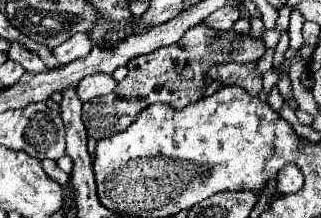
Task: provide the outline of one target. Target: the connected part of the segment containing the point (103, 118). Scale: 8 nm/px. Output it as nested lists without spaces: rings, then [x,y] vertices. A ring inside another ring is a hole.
[[[196,25],[188,29],[176,45],[168,45],[156,49],[154,53],[140,55],[128,61],[128,75],[116,85],[110,95],[96,97],[94,101],[86,101],[82,107],[82,121],[86,131],[94,139],[106,139],[114,133],[126,129],[134,117],[152,103],[168,103],[174,109],[184,109],[186,105],[200,99],[202,91],[208,87],[206,77],[210,81],[220,81],[226,85],[238,85],[246,89],[250,95],[258,95],[262,91],[262,75],[256,73],[256,61],[264,55],[264,41],[254,41],[248,35],[240,35],[234,29],[218,31],[206,25]],[[250,63],[250,65],[238,65]],[[214,65],[214,69],[210,69]],[[210,69],[210,73],[206,73]]]

